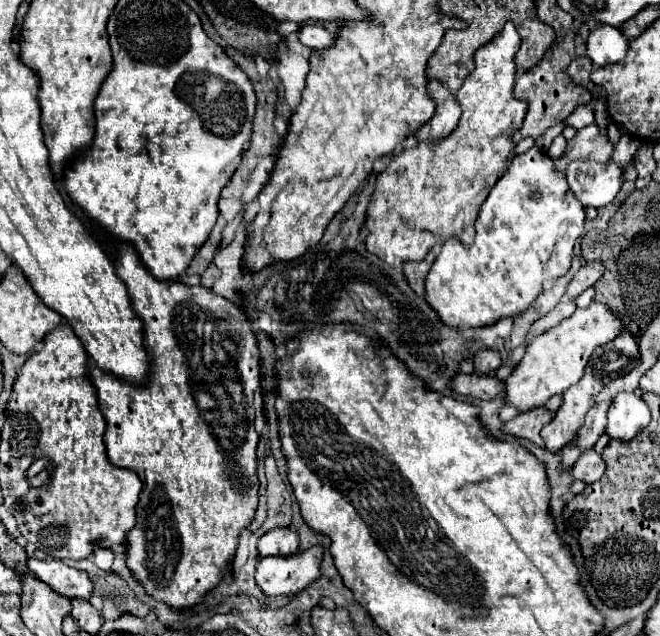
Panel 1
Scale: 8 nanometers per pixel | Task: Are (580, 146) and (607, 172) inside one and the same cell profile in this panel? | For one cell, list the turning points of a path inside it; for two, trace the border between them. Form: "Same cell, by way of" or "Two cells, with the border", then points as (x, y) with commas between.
Two cells, with the border (566, 175), (566, 168), (569, 168), (569, 165), (574, 160), (593, 160), (597, 163), (606, 163), (606, 160), (611, 160)

